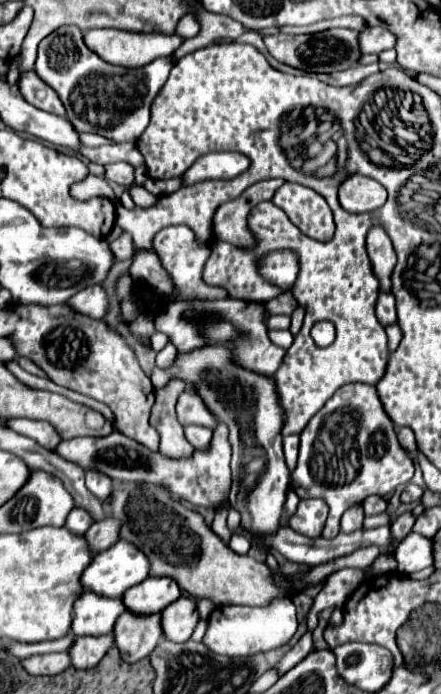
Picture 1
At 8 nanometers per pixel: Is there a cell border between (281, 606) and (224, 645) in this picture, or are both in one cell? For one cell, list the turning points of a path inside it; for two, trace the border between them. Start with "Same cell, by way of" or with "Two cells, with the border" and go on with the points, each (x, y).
Same cell, by way of (224, 642)

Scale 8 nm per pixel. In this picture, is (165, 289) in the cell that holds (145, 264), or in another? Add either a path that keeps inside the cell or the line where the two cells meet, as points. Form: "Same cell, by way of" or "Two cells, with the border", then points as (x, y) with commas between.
Same cell, by way of (148, 263)

